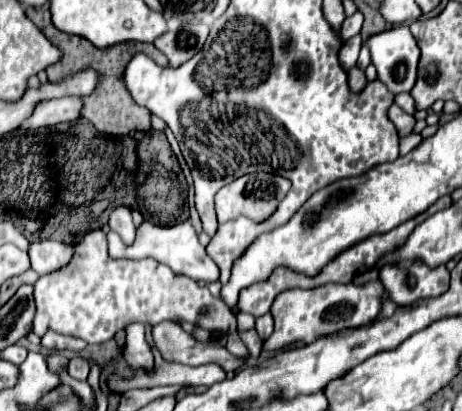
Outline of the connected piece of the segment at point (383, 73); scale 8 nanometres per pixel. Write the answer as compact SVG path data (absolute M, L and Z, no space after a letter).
M398 25L368 39L372 63L378 69L378 79L384 81L390 93L408 93L416 83L420 49L408 25Z

